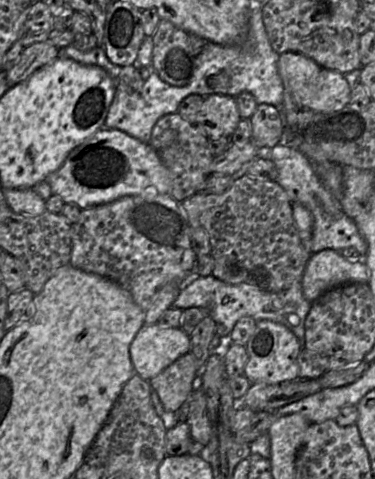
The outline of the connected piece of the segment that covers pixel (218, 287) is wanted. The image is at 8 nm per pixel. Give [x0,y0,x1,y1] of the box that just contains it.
[173,275,311,354]

